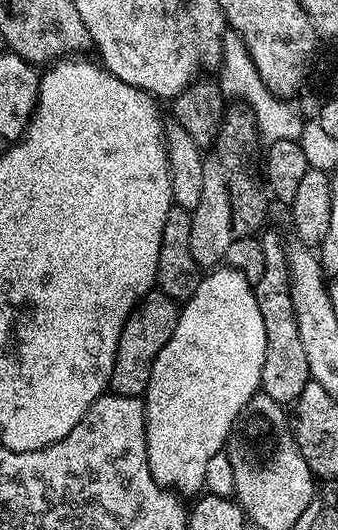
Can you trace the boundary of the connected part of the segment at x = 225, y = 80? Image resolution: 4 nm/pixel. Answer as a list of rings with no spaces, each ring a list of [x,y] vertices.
[[[226,31],[223,36],[223,50],[220,58],[221,71],[217,76],[220,91],[226,95],[239,96],[251,110],[256,129],[260,139],[265,139],[266,143],[273,143],[277,140],[293,139],[297,140],[300,132],[303,131],[305,122],[301,120],[300,114],[290,101],[280,98],[272,93],[260,78],[256,71],[256,66],[252,58],[248,56],[247,49],[244,48],[244,42],[234,31]]]

